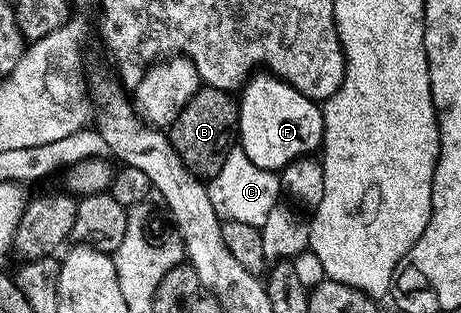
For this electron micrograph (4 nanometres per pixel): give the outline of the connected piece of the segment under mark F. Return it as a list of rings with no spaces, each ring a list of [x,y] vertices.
[[[253,73],[239,91],[238,101],[238,146],[260,168],[280,172],[299,158],[315,155],[323,147],[324,112],[321,103],[307,98],[298,92],[298,88],[282,81],[275,74]]]

